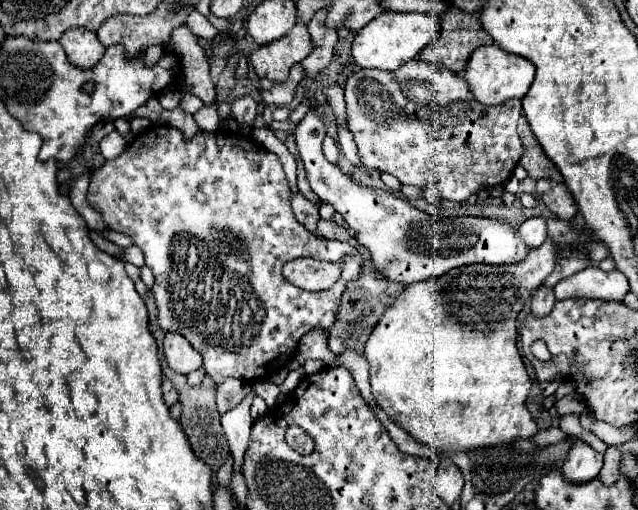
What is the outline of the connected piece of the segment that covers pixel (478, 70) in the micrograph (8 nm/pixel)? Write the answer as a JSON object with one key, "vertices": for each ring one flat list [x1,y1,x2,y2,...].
{"vertices":[[495,44,477,48,477,52,473,52,473,56,469,58,469,64,465,68,465,80,469,82,471,92,485,106,503,104,505,100,511,100,511,98,521,100,527,94,527,90,531,88,533,78,535,78,535,66,529,60,525,60,523,56,505,52]]}

